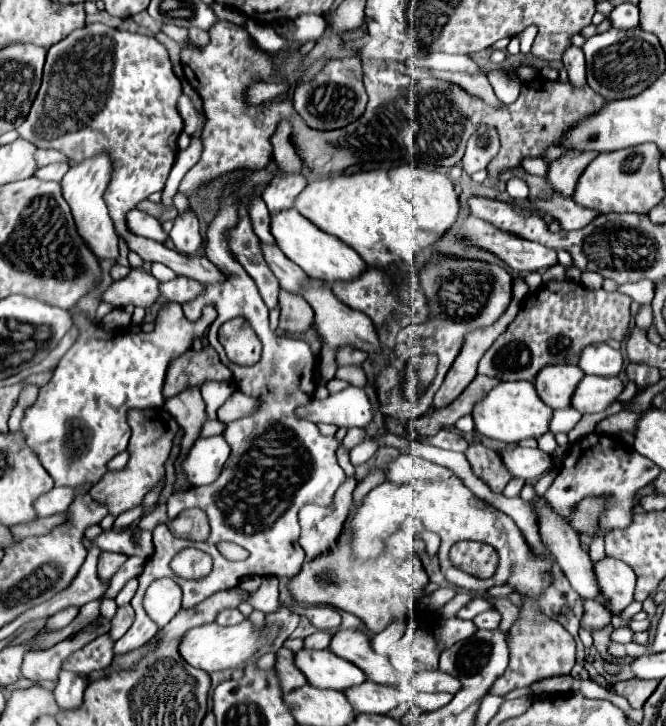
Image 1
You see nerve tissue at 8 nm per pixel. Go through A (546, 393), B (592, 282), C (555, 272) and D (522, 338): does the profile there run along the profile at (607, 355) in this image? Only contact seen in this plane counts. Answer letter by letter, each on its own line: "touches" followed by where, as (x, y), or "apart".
A: touches (581, 369)
B: apart
C: apart
D: touches (586, 347)

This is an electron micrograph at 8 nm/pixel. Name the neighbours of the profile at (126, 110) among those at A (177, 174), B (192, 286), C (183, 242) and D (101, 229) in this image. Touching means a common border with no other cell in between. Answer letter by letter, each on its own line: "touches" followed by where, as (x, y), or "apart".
A: touches (170, 171)
B: touches (191, 278)
C: touches (185, 254)
D: touches (107, 184)

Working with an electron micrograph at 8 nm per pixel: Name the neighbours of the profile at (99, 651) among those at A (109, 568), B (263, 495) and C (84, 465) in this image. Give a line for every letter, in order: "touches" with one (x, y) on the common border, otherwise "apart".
A: apart
B: touches (112, 648)
C: apart

